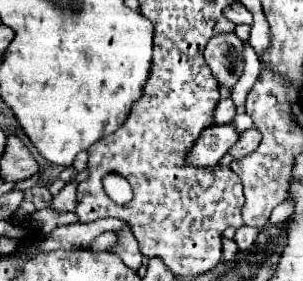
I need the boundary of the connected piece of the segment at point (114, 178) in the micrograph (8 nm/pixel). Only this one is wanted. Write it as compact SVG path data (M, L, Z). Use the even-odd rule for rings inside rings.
M110 173L110 175L104 177L104 191L106 191L106 195L112 201L118 201L118 193L126 193L124 201L130 201L130 197L132 197L130 183L122 175L118 175L118 173ZM120 187L124 187L124 191L120 191Z

